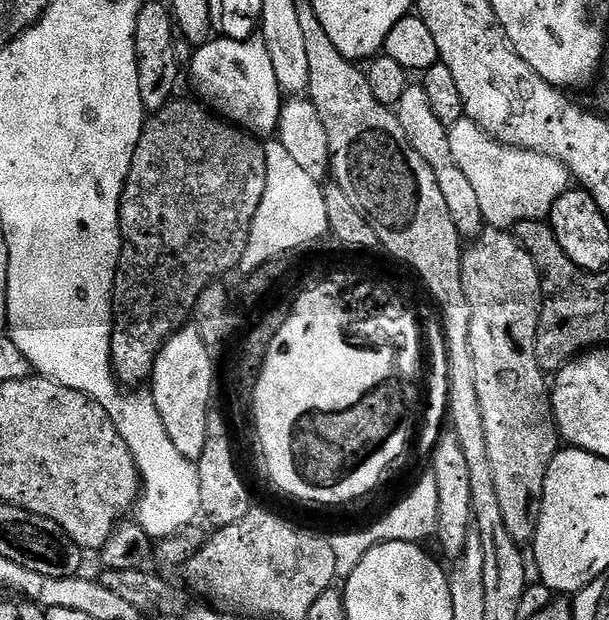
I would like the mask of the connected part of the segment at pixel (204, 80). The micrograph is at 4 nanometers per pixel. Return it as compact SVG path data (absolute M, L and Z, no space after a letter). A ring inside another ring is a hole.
M213 38L193 51L190 71L195 95L229 124L257 138L268 138L264 136L279 129L282 93L278 74L274 74L274 62L270 62L270 50L263 39Z

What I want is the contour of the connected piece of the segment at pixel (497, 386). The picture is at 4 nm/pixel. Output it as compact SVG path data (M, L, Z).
M485 227L473 244L476 245L469 252L467 249L463 253L460 269L462 290L466 290L466 302L470 306L470 355L474 358L478 403L482 406L482 422L486 425L486 450L490 453L490 470L494 473L494 488L498 490L506 530L516 544L528 546L536 538L546 474L562 444L556 415L552 413L550 384L544 381L547 379L536 357L536 335L544 295L534 258L530 258L511 231Z

